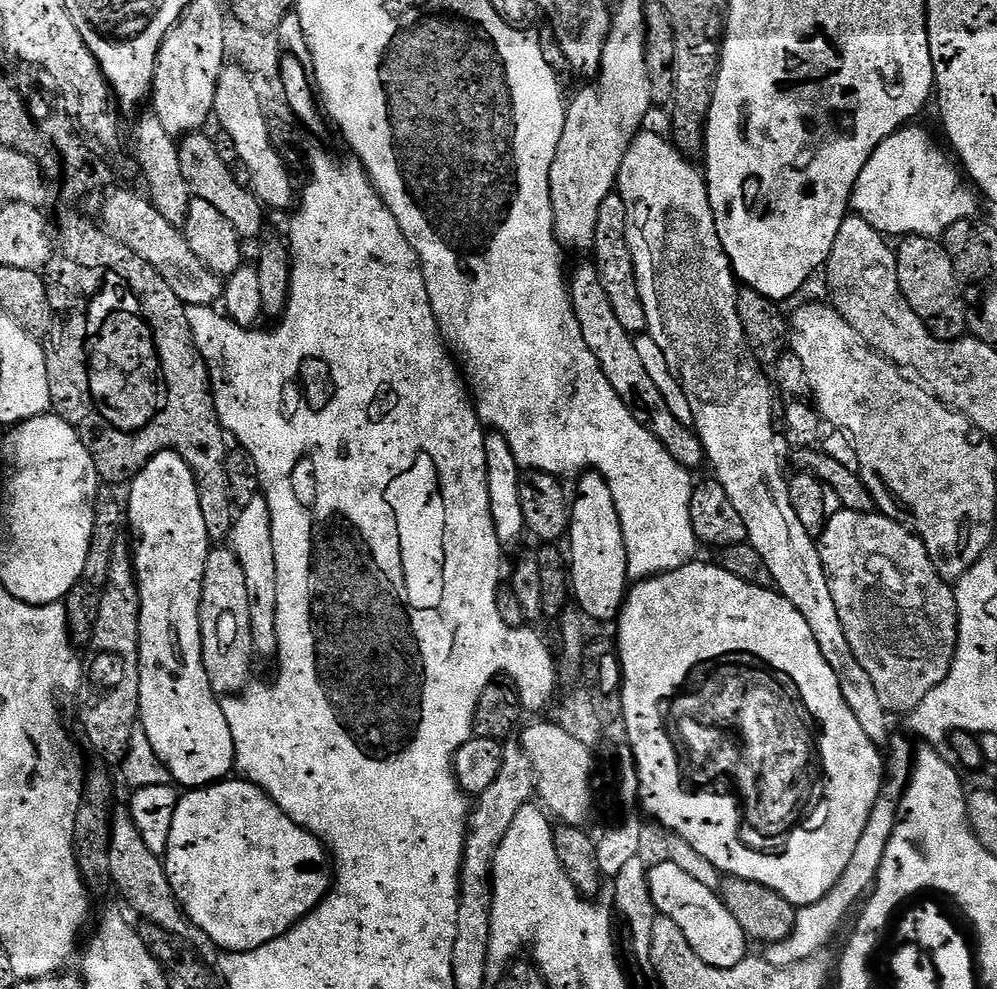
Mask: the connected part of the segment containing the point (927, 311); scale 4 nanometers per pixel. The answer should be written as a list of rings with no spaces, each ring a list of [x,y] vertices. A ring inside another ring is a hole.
[[[906,236],[895,245],[896,265],[898,266],[898,286],[902,286],[902,294],[906,302],[922,318],[922,322],[932,331],[932,335],[941,338],[960,338],[968,332],[966,310],[968,304],[964,300],[965,289],[962,281],[956,277],[954,262],[950,262],[950,254],[946,254],[943,243],[931,236]]]

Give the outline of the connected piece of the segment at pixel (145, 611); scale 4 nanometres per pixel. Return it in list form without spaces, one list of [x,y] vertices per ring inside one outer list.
[[[160,452],[148,461],[148,465],[130,481],[128,500],[126,496],[126,524],[132,527],[136,535],[134,540],[134,563],[136,566],[136,585],[140,591],[140,719],[138,723],[145,727],[146,734],[158,758],[168,768],[171,779],[181,789],[195,790],[206,788],[227,777],[236,767],[234,734],[230,734],[230,722],[226,722],[223,703],[210,686],[206,678],[206,666],[202,658],[202,638],[200,637],[200,599],[202,598],[202,578],[206,574],[206,558],[210,551],[210,541],[206,534],[206,518],[202,518],[202,506],[198,506],[198,486],[190,466],[176,452]]]

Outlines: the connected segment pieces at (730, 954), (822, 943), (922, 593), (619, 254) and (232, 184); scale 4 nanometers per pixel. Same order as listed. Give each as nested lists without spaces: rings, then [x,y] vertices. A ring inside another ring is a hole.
[[[668,860],[653,863],[649,867],[648,885],[657,913],[678,925],[678,930],[682,930],[686,942],[690,942],[694,954],[698,954],[702,962],[715,968],[729,968],[738,966],[738,962],[749,955],[747,934],[742,926],[738,926],[738,918],[734,918],[734,914],[730,914],[730,910],[720,901],[716,890],[702,886],[697,879]]]
[[[887,798],[877,800],[866,822],[866,830],[862,830],[862,838],[858,838],[858,847],[854,849],[854,854],[850,854],[850,866],[842,870],[842,878],[838,878],[838,882],[834,882],[831,890],[822,898],[818,898],[818,902],[797,909],[794,930],[782,942],[767,945],[764,959],[771,965],[785,968],[825,951],[824,947],[835,938],[836,931],[844,924],[844,919],[848,915],[849,917],[853,915],[854,909],[869,895],[870,889],[875,885],[876,875],[882,866],[882,858],[892,844],[892,830],[897,823],[897,801],[895,804]]]
[[[876,510],[870,512],[839,511],[833,511],[829,515],[828,522],[818,537],[818,547],[822,566],[826,570],[826,578],[830,582],[830,594],[834,594],[834,606],[838,606],[838,618],[842,618],[842,630],[846,630],[850,650],[854,650],[860,665],[864,667],[866,674],[870,674],[870,678],[874,682],[874,690],[884,707],[892,714],[896,714],[896,712],[911,713],[912,709],[918,707],[922,702],[922,698],[926,698],[926,694],[930,694],[930,690],[934,690],[934,686],[938,686],[944,681],[956,657],[956,643],[960,629],[960,615],[956,609],[956,593],[953,585],[940,577],[926,546],[911,527],[905,526],[899,520],[892,520]]]
[[[619,194],[608,196],[598,210],[598,224],[594,230],[594,242],[591,251],[596,252],[594,263],[598,270],[598,278],[602,278],[602,287],[610,298],[614,314],[622,326],[633,334],[647,333],[646,310],[640,301],[638,286],[636,285],[636,271],[632,265],[632,256],[628,253],[628,237],[624,235],[626,222],[624,203]]]
[[[203,131],[193,132],[179,141],[182,178],[186,178],[186,186],[190,186],[195,199],[210,202],[210,206],[216,207],[226,217],[226,222],[234,226],[241,241],[248,242],[263,230],[266,209],[251,187],[244,185],[243,188],[236,181],[233,169],[226,162],[222,162],[218,150],[214,150],[212,136],[204,135]]]

